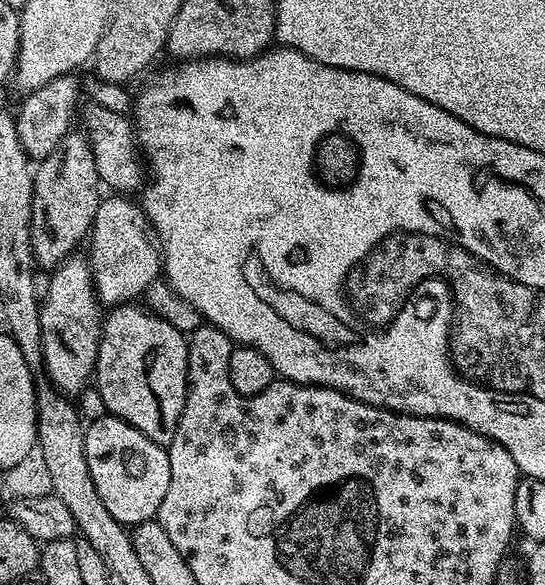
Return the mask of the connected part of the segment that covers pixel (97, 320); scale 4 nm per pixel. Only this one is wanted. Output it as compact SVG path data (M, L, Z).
M72 256L54 267L48 294L41 300L39 308L43 370L51 385L68 396L78 395L88 389L92 381L105 321L104 315L99 315L101 303L96 294L91 263L86 257L79 257Z

